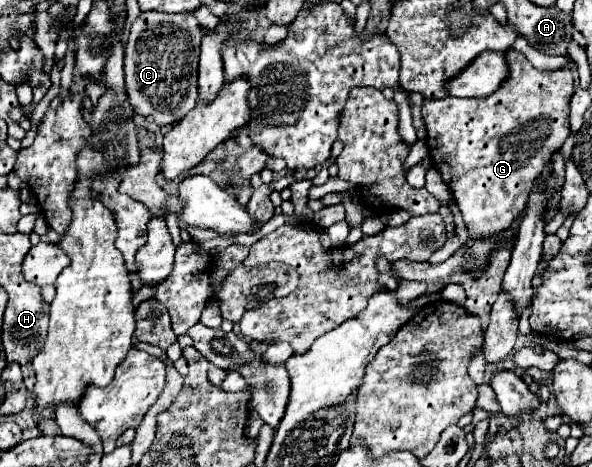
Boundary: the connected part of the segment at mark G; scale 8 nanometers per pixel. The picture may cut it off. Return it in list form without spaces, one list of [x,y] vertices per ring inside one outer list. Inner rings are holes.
[[[514,49],[506,51],[506,61],[510,77],[490,97],[428,99],[422,105],[432,163],[452,189],[470,239],[496,235],[522,215],[536,175],[570,135],[572,73],[568,69],[538,71]]]

